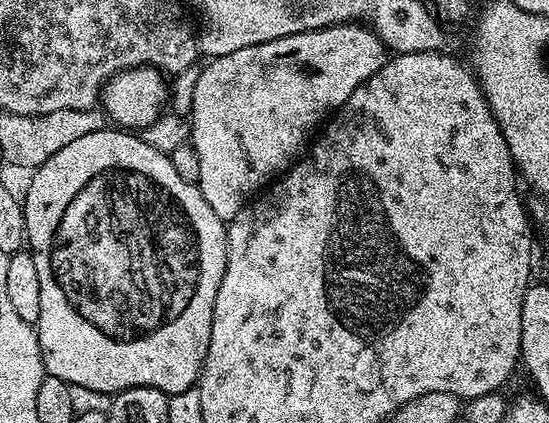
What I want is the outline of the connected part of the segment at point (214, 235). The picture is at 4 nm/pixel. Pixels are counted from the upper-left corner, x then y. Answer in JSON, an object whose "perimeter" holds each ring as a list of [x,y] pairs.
{"perimeter":[[[107,127],[102,130],[92,131],[91,134],[82,135],[80,139],[73,140],[68,147],[63,147],[60,151],[56,151],[46,162],[33,170],[31,177],[34,178],[31,179],[30,186],[26,189],[26,197],[24,193],[22,210],[26,220],[25,244],[28,246],[28,251],[36,263],[36,275],[40,279],[40,319],[36,328],[38,330],[40,351],[42,352],[42,362],[47,374],[51,377],[64,379],[71,387],[78,388],[79,385],[82,389],[91,389],[94,393],[106,393],[105,395],[120,393],[122,390],[131,389],[132,387],[156,387],[167,395],[195,388],[198,383],[198,376],[202,370],[202,364],[208,355],[208,339],[212,335],[212,307],[216,303],[216,291],[220,291],[220,279],[224,279],[224,271],[226,270],[227,222],[221,221],[216,215],[216,211],[212,211],[212,207],[208,207],[208,199],[204,199],[204,195],[198,190],[195,182],[180,179],[180,174],[176,172],[176,167],[172,167],[169,153],[162,153],[156,147],[150,146],[137,132],[123,131],[118,127]]]}

